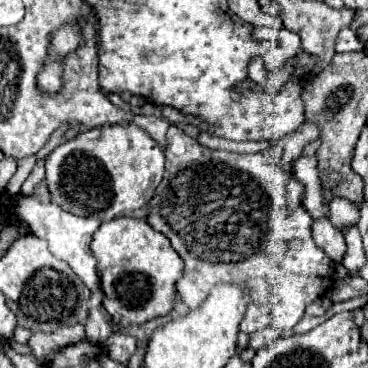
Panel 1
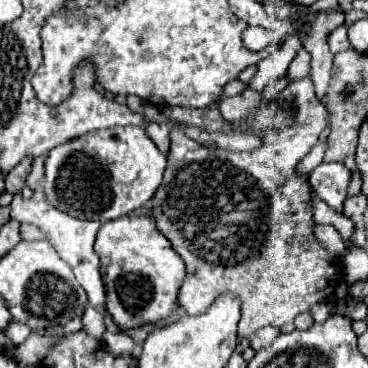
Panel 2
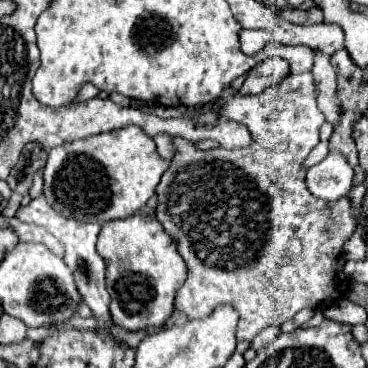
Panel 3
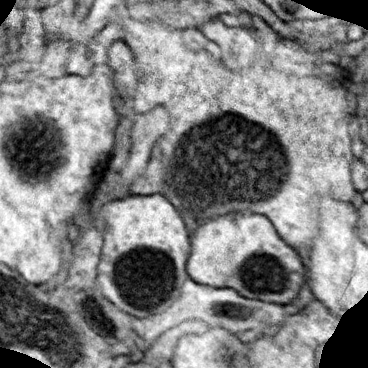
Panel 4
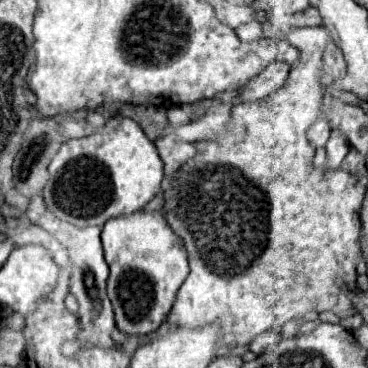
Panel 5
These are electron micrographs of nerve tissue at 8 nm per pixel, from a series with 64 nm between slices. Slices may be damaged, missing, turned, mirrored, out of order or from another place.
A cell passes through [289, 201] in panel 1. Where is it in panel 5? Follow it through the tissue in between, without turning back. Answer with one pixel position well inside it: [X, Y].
[267, 240]

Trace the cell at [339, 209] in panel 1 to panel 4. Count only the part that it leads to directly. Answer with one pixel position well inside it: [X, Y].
[237, 47]

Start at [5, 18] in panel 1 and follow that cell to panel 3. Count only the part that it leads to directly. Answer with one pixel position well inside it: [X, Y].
[4, 7]

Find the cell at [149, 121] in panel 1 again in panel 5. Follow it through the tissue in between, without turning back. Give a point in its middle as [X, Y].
[173, 153]

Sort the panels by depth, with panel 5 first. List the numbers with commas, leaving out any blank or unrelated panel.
5, 4, 3, 2, 1

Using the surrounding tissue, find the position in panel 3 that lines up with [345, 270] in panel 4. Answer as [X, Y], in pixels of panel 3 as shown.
[172, 366]

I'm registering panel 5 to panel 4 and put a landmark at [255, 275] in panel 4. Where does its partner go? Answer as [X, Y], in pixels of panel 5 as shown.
[130, 286]

